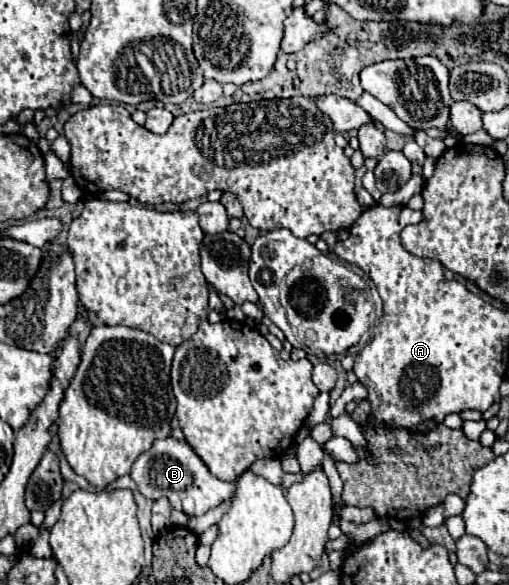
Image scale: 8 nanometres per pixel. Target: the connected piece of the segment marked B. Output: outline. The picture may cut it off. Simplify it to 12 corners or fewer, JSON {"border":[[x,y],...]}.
{"border":[[154,441],[130,477],[146,499],[188,517],[218,507],[216,479],[188,441]]}

